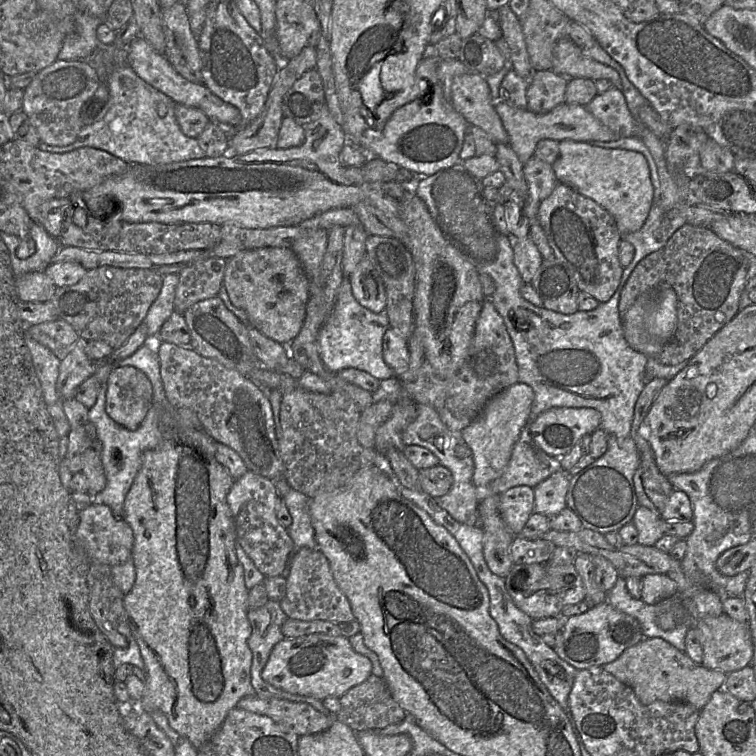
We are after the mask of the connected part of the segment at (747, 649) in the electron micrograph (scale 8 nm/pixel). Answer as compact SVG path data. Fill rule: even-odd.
M725 613L699 620L694 626L699 631L699 640L703 646L702 665L708 669L726 674L751 666L753 643L747 622L739 622Z

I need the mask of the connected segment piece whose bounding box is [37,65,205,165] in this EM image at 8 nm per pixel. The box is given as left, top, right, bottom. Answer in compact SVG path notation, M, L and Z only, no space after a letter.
M124 65L111 69L102 77L102 82L108 86L110 94L108 111L103 118L91 125L84 126L77 140L70 145L51 146L40 142L37 146L38 149L44 152L65 153L81 147L92 147L104 150L123 160L128 165L135 163L168 164L205 157L205 153L200 148L196 138L188 137L181 131L174 115L176 103L167 95L142 80L131 67Z

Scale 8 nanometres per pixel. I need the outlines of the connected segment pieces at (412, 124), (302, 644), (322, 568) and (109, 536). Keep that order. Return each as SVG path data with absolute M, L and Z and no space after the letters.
M440 58L422 59L416 76L428 82L426 94L395 110L382 131L367 130L359 147L371 156L393 162L416 176L431 176L462 162L459 155L470 124L443 95L438 79Z
M309 634L285 638L278 642L273 647L261 676L276 688L323 700L328 697L341 697L371 674L371 661L352 648L349 638L342 635Z
M303 547L297 552L280 605L286 616L295 620L333 623L355 620L348 598L334 580L328 559L318 548Z
M93 502L80 509L75 538L92 563L116 566L131 557L133 531L121 517L114 516L108 505Z

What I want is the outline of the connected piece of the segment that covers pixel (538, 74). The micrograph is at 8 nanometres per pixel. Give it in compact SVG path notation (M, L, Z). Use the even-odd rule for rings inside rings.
M551 70L536 71L528 84L527 109L536 114L545 114L565 102L568 78Z

